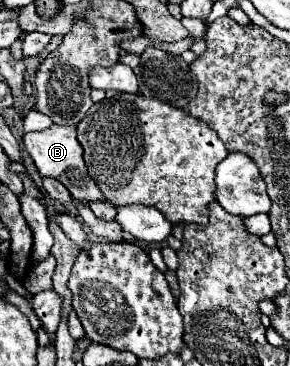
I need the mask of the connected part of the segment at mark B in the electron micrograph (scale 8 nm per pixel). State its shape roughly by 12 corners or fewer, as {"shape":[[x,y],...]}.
{"shape":[[75,126],[23,136],[41,178],[73,200],[105,200],[87,174]]}

